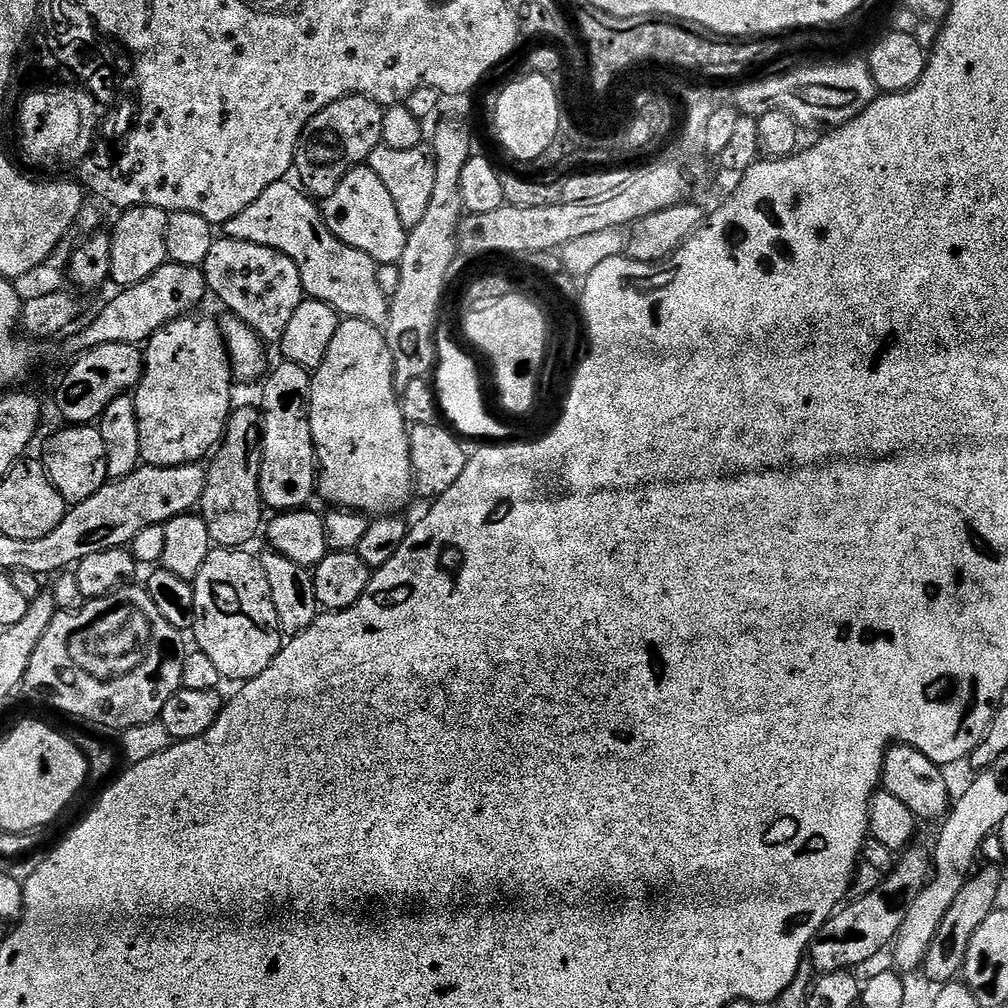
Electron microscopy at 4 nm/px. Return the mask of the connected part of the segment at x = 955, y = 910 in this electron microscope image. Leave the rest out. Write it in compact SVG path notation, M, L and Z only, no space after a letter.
M984 868L973 871L968 877L966 886L954 898L954 906L946 910L946 918L942 918L942 926L938 926L938 934L934 934L934 942L930 942L930 950L926 950L926 958L922 965L922 973L936 986L943 986L955 981L964 971L966 949L970 946L970 938L974 938L974 930L982 926L986 914L997 908L1000 896L1000 872L996 868Z

